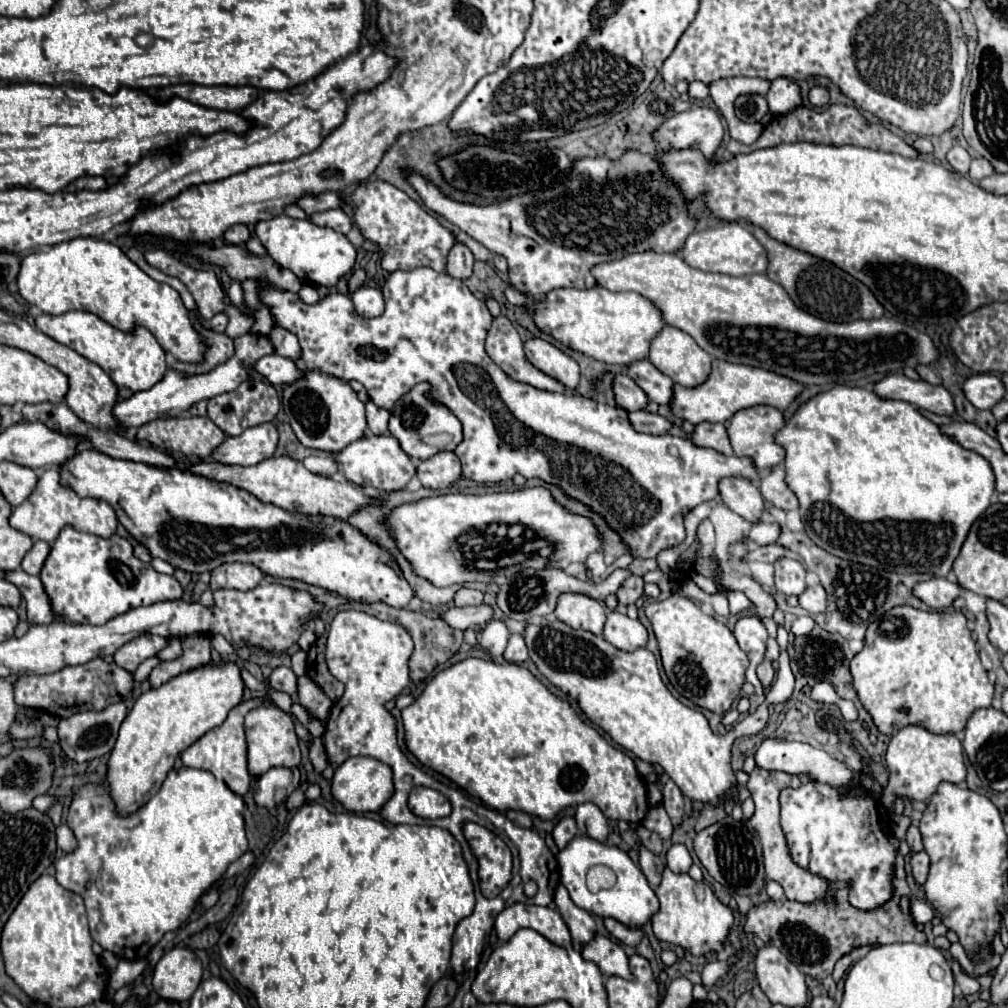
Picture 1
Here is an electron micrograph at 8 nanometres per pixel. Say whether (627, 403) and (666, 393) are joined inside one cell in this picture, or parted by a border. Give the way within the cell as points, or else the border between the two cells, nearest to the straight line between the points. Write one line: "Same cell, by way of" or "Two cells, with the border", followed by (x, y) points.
Two cells, with the border (625, 371), (646, 393), (649, 400)

